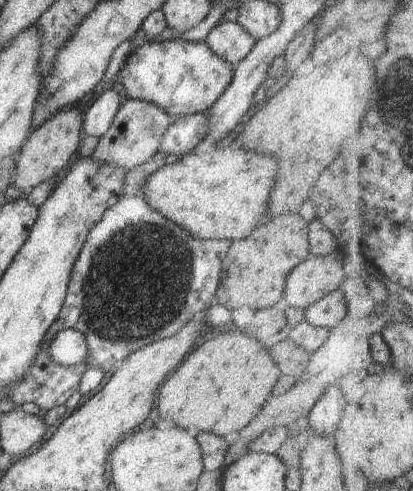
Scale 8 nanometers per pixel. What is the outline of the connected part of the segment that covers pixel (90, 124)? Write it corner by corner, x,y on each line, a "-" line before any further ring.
115,89
102,93
85,111
85,119
83,119
82,125
83,134
101,137
111,127
119,107
121,107
121,99

